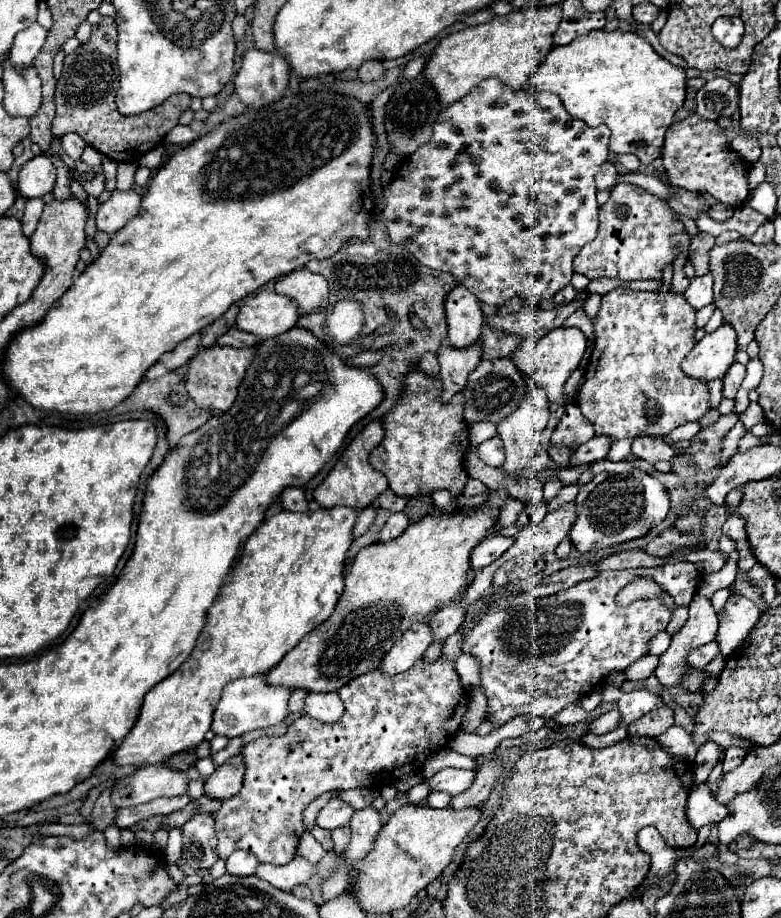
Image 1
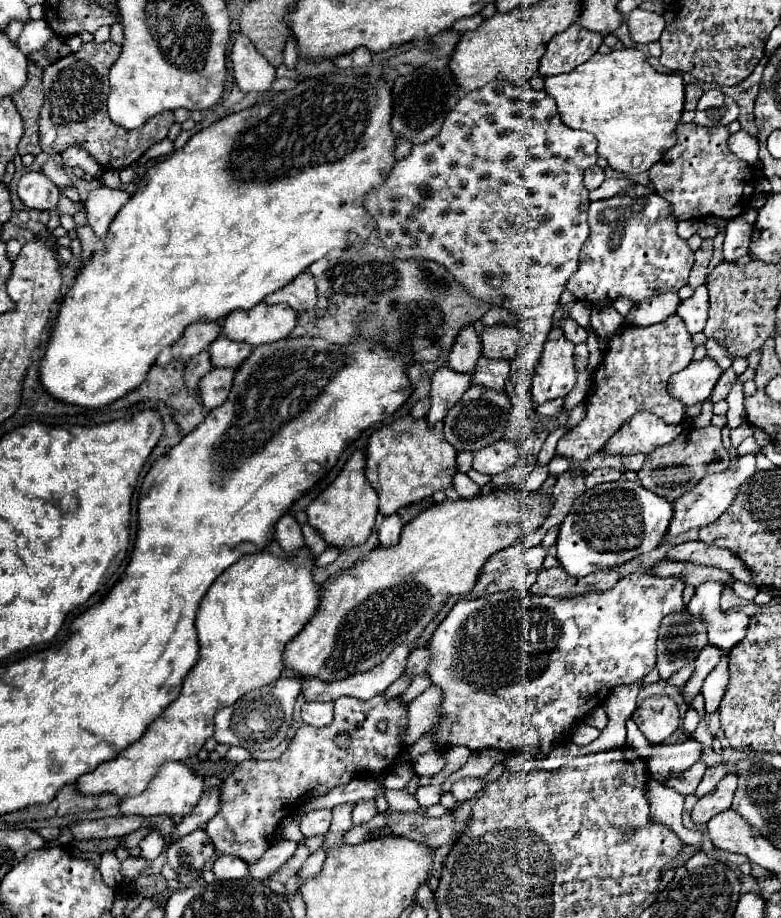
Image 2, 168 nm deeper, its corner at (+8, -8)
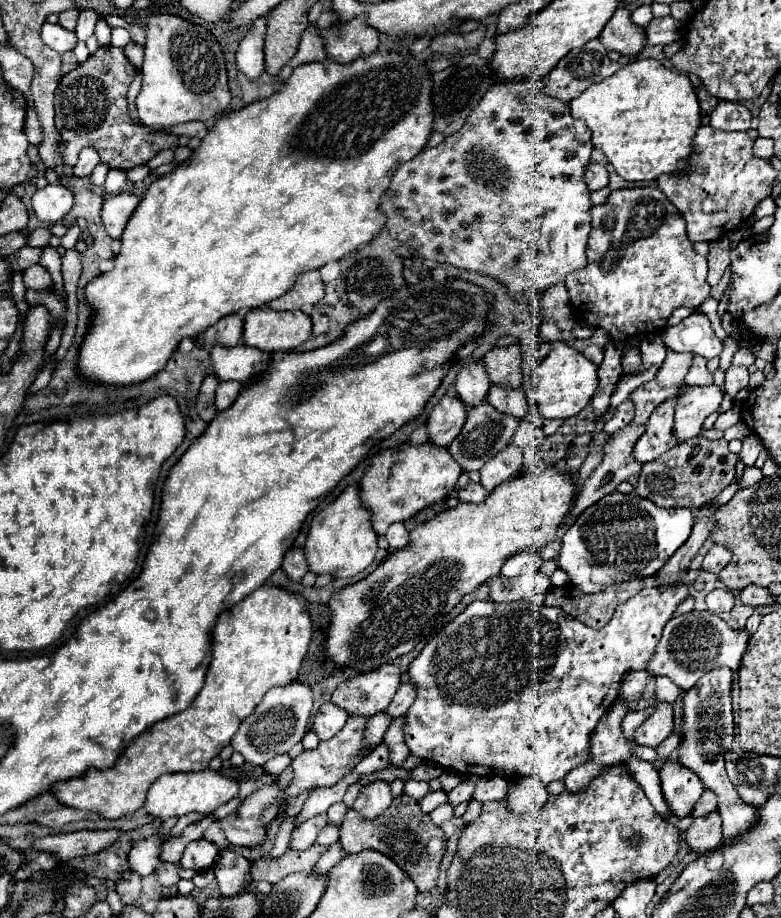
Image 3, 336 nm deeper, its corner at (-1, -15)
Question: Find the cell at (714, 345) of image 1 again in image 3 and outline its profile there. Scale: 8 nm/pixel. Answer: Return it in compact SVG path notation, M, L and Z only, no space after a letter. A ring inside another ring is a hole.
M715 384L685 386L685 394L679 396L679 402L675 408L673 434L677 436L677 442L683 444L685 440L699 436L705 418L719 408L721 400L723 400L723 394Z

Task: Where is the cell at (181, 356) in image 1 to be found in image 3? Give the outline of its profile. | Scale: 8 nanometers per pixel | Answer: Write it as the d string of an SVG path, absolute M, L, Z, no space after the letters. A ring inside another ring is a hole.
M225 316L217 324L209 326L203 334L199 334L199 340L203 344L221 344L221 346L237 346L243 336L243 318L237 316Z

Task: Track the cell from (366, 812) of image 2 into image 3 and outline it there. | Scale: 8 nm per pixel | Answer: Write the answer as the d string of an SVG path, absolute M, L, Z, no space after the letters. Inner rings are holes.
M377 780L373 784L363 786L353 808L357 808L357 812L361 812L365 818L375 818L389 808L391 800L393 800L391 786L383 780Z

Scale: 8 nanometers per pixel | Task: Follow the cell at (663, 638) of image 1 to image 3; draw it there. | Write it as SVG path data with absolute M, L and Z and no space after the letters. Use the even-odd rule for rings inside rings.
M665 676L655 678L655 700L657 702L673 704L677 696L679 696L679 688L669 678L665 678Z

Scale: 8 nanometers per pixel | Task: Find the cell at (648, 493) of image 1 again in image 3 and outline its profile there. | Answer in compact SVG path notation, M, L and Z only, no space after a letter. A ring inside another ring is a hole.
M613 492L607 498L599 500L597 504L589 506L565 532L565 536L561 538L557 566L563 572L567 572L573 586L577 586L585 594L601 592L619 582L655 576L665 566L665 562L677 552L677 548L687 542L693 524L695 524L695 516L693 510L689 508L659 508L651 500L645 500L635 492L633 494Z

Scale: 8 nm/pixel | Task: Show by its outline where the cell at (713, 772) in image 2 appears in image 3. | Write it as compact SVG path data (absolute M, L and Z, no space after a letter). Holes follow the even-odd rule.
M705 790L705 792L701 794L701 798L699 798L699 802L695 804L691 816L693 816L693 818L699 818L699 816L705 816L705 814L713 812L715 808L717 808L717 796L715 796L711 790Z

